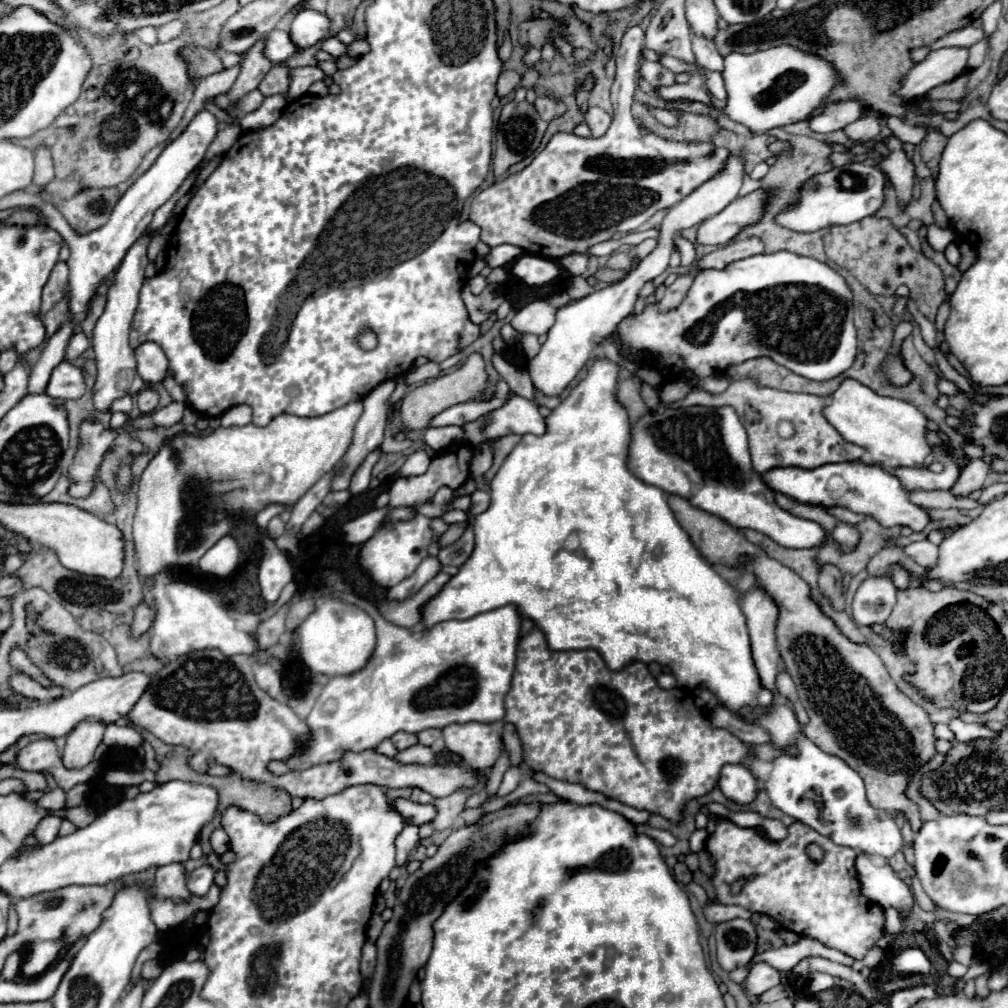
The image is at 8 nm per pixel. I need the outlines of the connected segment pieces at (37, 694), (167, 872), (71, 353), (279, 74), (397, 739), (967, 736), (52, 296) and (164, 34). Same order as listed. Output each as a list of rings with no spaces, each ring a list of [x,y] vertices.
[[[12,674],[10,680],[8,680],[8,686],[12,692],[24,696],[24,698],[32,698],[32,700],[38,700],[38,702],[44,702],[44,700],[54,700],[58,696],[62,696],[62,688],[60,686],[52,686],[52,688],[44,688],[40,686],[38,682],[34,682],[32,678],[24,676],[24,674]]]
[[[182,864],[158,868],[156,896],[164,896],[164,900],[188,900],[188,896],[192,896],[192,892],[186,888],[186,870]]]
[[[78,332],[78,334],[74,334],[72,338],[70,338],[70,342],[68,342],[68,348],[66,348],[66,358],[78,358],[86,348],[90,346],[90,340],[86,338],[86,334],[84,332]]]
[[[274,66],[270,70],[270,78],[264,78],[262,86],[270,86],[270,96],[272,94],[286,94],[288,92],[288,68],[286,66]]]
[[[396,732],[390,740],[394,742],[394,746],[398,750],[404,750],[404,748],[410,748],[410,746],[418,744],[418,738],[414,734],[408,734],[408,732]]]
[[[954,718],[948,722],[950,730],[954,732],[954,736],[958,738],[958,742],[968,742],[974,738],[994,738],[998,732],[992,732],[990,728],[978,726],[978,724],[966,724],[960,718]]]
[[[58,262],[42,288],[42,304],[38,316],[44,316],[56,302],[60,302],[68,294],[68,266]]]
[[[172,21],[158,29],[158,39],[160,42],[167,42],[171,38],[177,37],[183,31],[184,24]]]

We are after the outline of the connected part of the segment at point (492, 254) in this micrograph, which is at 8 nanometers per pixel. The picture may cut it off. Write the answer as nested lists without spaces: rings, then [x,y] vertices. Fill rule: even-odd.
[[[502,244],[502,246],[492,248],[492,250],[484,256],[484,262],[486,262],[490,268],[498,268],[498,266],[506,266],[508,262],[516,260],[520,254],[522,254],[520,248],[516,248],[516,246],[512,246],[512,244]]]

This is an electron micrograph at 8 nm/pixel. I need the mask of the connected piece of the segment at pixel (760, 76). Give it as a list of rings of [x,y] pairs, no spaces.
[[[790,44],[772,46],[768,50],[760,52],[730,52],[724,58],[724,86],[726,86],[726,108],[722,110],[730,120],[744,124],[752,134],[762,134],[772,128],[804,122],[812,118],[812,112],[826,102],[832,88],[840,84],[840,72],[836,72],[834,64],[828,64],[822,56],[816,56],[812,52],[800,52],[800,48],[792,48]]]

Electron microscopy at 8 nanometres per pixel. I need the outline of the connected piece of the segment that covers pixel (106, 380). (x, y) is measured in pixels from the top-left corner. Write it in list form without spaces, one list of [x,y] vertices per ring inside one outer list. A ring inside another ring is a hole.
[[[140,238],[124,256],[122,266],[116,270],[114,284],[110,286],[108,292],[108,304],[104,314],[100,316],[96,328],[94,328],[94,338],[92,346],[96,352],[96,364],[98,364],[98,374],[96,374],[96,384],[94,384],[94,408],[98,412],[108,412],[110,404],[122,396],[136,396],[142,390],[142,380],[136,372],[136,360],[134,360],[134,350],[130,346],[130,324],[132,316],[138,306],[138,292],[144,282],[144,270],[148,266],[146,258],[146,246],[150,238]]]

